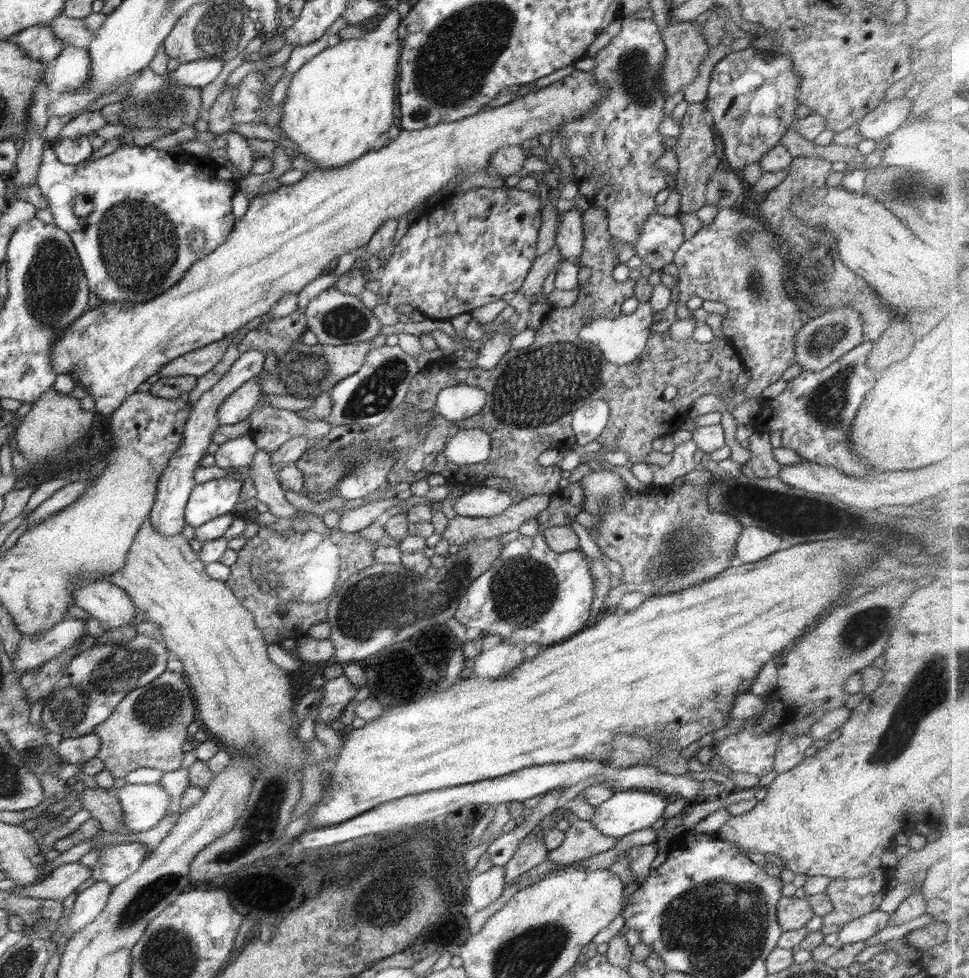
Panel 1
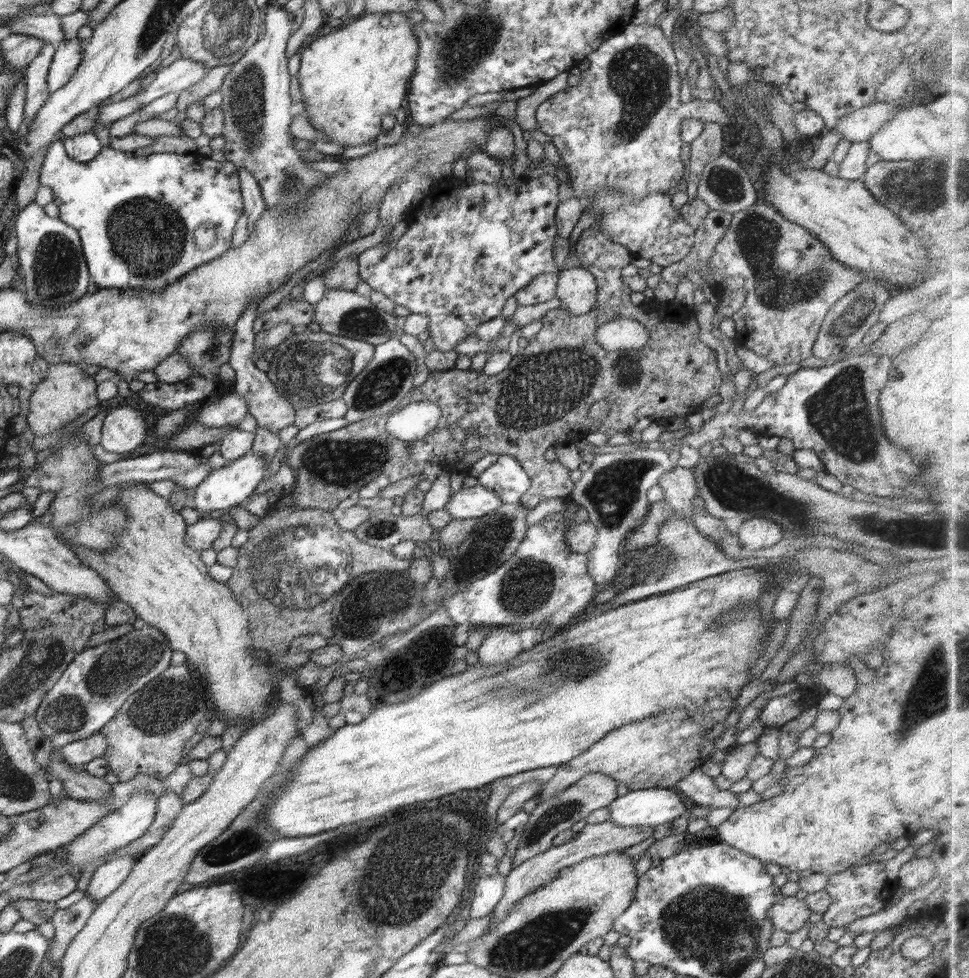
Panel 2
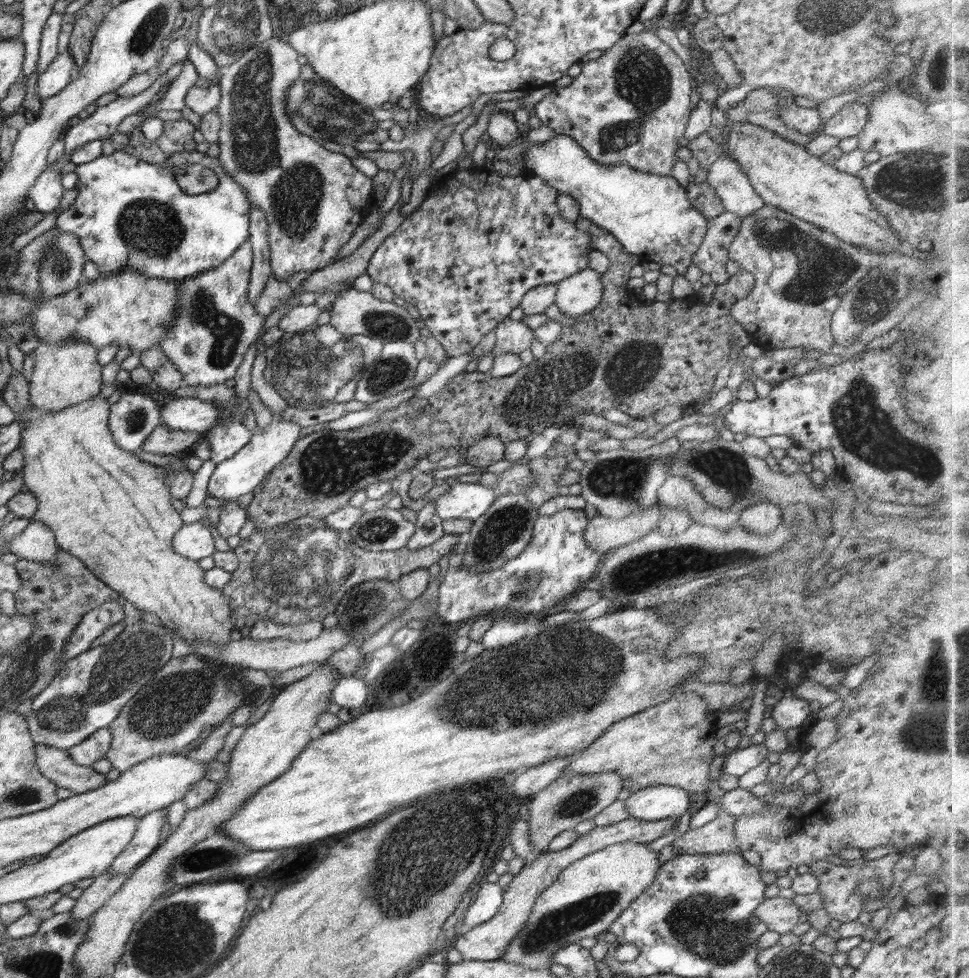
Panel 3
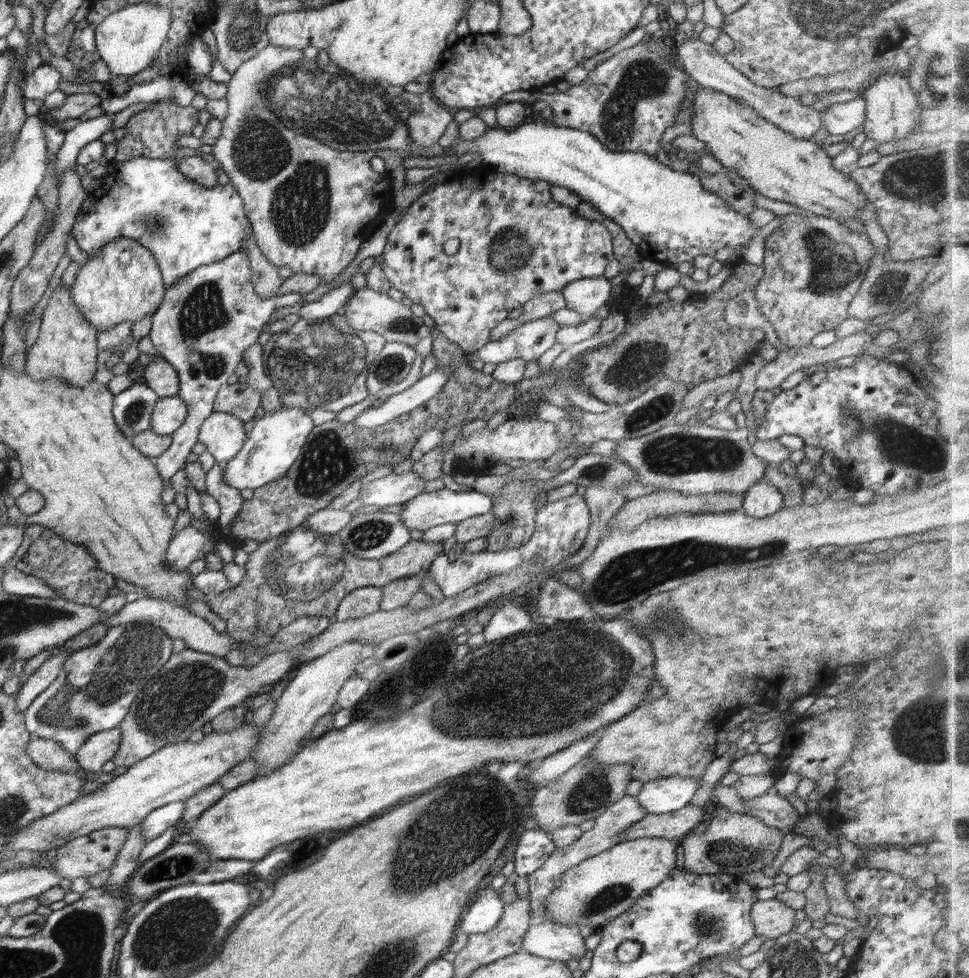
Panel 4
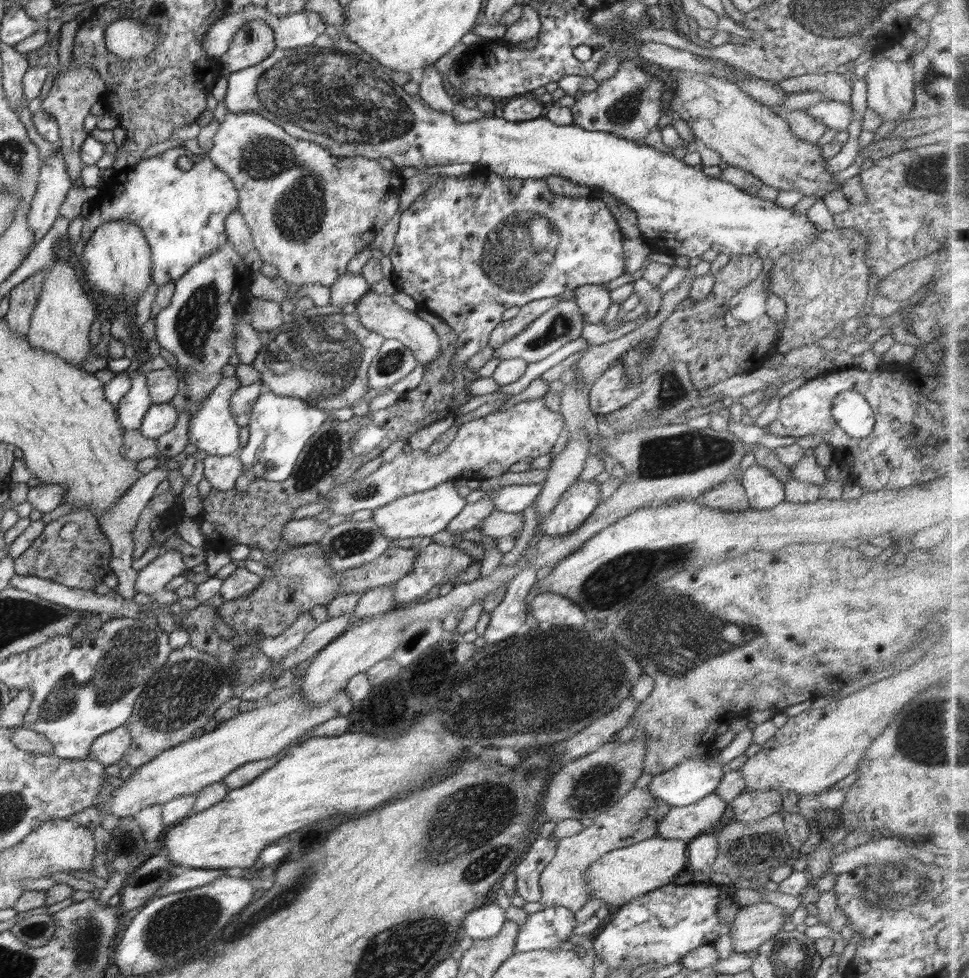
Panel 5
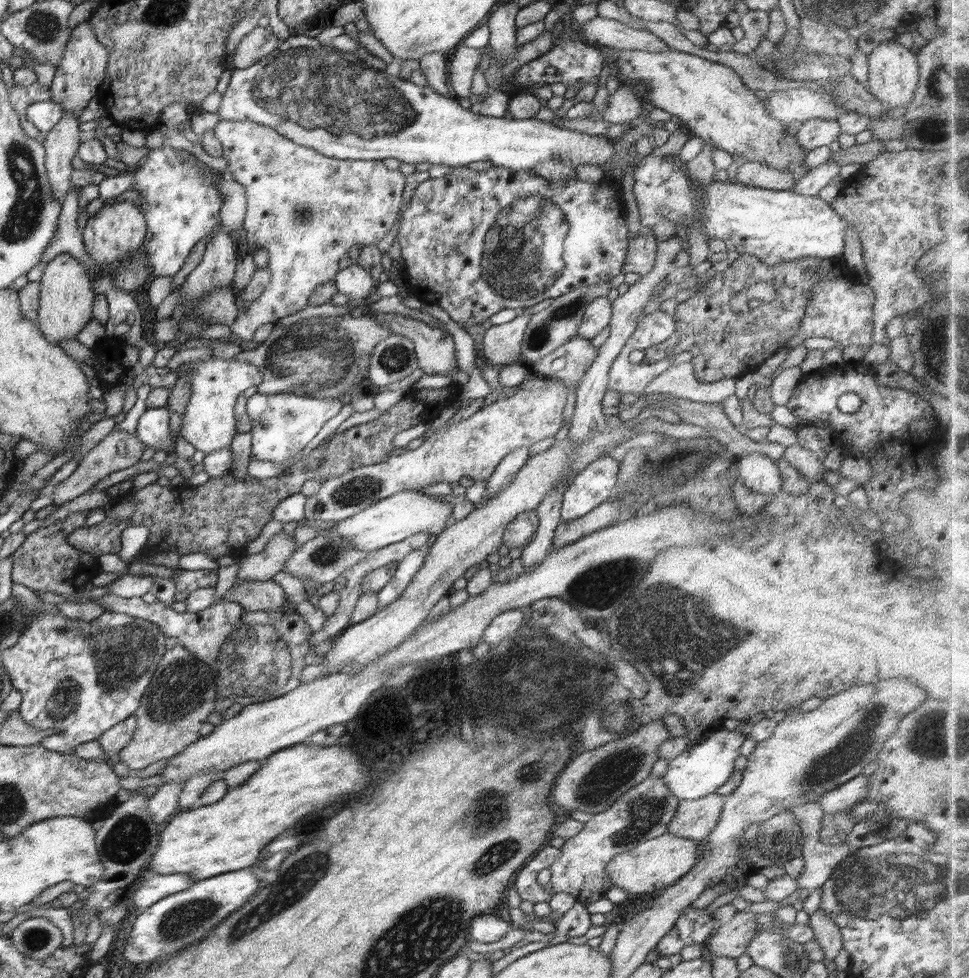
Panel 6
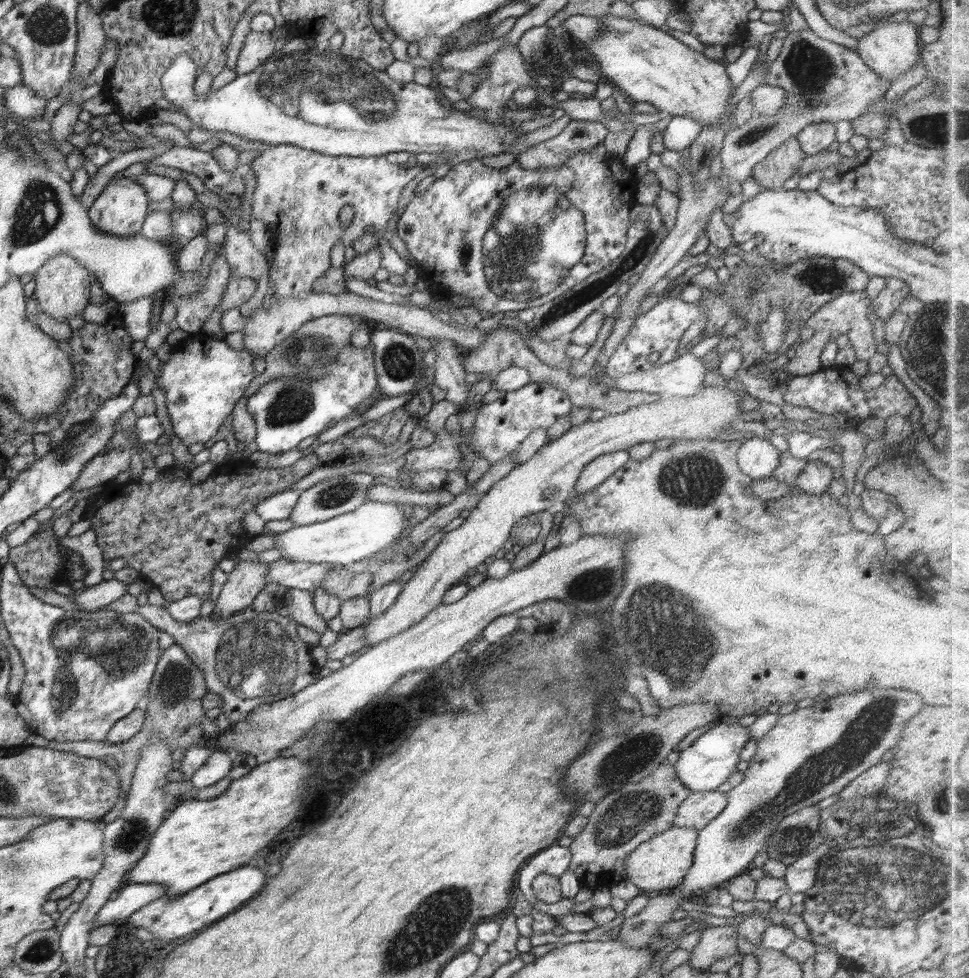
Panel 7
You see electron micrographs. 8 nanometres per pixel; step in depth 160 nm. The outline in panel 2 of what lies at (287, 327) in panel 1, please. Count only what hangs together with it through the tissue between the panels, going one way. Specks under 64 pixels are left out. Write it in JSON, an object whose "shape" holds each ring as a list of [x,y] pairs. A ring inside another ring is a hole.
{"shape":[[[289,296],[284,298],[282,302],[273,310],[270,310],[260,317],[254,319],[252,332],[256,335],[267,328],[276,326],[279,322],[289,322],[294,324],[291,333],[303,333],[308,328],[308,324],[313,322],[313,307],[304,299],[302,301],[289,301]]]}

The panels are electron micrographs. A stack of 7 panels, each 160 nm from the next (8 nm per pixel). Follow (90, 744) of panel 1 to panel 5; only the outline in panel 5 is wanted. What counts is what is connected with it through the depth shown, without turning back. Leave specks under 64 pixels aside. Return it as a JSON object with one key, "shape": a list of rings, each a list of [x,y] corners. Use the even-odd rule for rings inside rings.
{"shape":[[[127,725],[112,729],[110,733],[102,734],[91,745],[90,758],[103,763],[104,766],[116,764],[128,752],[132,742]]]}

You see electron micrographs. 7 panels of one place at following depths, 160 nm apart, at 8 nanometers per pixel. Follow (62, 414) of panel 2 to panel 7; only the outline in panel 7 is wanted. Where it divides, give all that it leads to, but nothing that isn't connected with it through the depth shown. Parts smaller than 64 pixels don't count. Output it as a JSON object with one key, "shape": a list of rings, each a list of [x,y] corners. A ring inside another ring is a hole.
{"shape":[[[60,254],[52,257],[34,277],[36,287],[32,298],[38,300],[41,314],[64,322],[86,308],[90,300],[90,284],[94,278],[90,276],[87,267],[72,258],[72,255]]]}

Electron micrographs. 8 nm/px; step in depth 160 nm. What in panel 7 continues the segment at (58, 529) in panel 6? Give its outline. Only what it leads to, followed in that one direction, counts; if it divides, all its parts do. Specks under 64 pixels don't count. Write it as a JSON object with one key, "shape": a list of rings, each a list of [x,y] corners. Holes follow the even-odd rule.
{"shape":[[[52,527],[34,533],[24,544],[9,550],[10,561],[19,572],[22,579],[29,587],[52,589],[54,584],[63,582],[58,576],[58,567],[62,561],[62,555],[58,544],[54,542],[54,531]]]}

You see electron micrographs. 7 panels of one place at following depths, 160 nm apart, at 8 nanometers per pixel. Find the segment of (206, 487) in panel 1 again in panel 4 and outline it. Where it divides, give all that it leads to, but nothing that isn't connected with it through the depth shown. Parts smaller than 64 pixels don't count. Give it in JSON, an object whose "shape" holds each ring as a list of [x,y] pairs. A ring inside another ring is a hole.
{"shape":[[[284,405],[278,412],[261,412],[256,417],[256,423],[240,453],[226,463],[223,481],[238,491],[255,491],[275,478],[286,476],[297,463],[298,456],[315,426],[308,411],[298,406],[290,408]]]}

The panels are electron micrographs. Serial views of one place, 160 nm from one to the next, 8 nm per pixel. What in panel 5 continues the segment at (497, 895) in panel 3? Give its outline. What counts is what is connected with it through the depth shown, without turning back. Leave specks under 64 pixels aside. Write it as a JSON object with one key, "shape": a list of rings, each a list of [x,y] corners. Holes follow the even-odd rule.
{"shape":[[[486,904],[464,918],[466,936],[473,940],[486,940],[497,936],[506,922],[505,910],[499,904]]]}

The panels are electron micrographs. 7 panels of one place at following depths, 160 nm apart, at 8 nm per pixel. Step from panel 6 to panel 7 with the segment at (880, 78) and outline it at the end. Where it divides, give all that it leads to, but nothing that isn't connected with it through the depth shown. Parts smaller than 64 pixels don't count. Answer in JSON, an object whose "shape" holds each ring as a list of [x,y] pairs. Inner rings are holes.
{"shape":[[[886,17],[884,18],[884,22],[881,22],[881,20],[876,21],[877,28],[875,30],[858,38],[857,53],[864,60],[866,66],[875,70],[882,80],[887,80],[888,82],[896,81],[899,76],[903,76],[905,72],[909,72],[919,62],[919,52],[922,44],[919,40],[918,29],[922,20],[922,17],[913,17],[905,22],[895,23],[889,22]]]}

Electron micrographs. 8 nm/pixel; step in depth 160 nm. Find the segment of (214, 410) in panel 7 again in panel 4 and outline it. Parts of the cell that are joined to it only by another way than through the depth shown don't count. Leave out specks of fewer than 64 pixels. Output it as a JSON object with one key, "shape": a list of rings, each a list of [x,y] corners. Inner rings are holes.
{"shape":[[[213,412],[204,419],[200,427],[198,441],[206,445],[206,450],[218,464],[233,460],[246,443],[245,423],[224,412]]]}

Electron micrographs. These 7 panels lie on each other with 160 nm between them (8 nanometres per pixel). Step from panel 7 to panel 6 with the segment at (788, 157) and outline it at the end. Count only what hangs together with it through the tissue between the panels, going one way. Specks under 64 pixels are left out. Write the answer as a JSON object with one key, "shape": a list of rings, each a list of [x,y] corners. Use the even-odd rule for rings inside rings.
{"shape":[[[744,162],[736,172],[738,183],[766,190],[792,190],[797,183],[789,170],[776,170],[763,162]]]}

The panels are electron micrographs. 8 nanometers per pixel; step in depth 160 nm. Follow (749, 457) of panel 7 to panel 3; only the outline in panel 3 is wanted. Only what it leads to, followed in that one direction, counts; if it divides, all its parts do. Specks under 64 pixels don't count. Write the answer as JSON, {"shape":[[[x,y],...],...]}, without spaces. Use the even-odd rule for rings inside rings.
{"shape":[[[762,501],[762,503],[756,503],[742,510],[738,523],[748,532],[760,536],[771,534],[779,524],[782,524],[781,509],[768,501]]]}

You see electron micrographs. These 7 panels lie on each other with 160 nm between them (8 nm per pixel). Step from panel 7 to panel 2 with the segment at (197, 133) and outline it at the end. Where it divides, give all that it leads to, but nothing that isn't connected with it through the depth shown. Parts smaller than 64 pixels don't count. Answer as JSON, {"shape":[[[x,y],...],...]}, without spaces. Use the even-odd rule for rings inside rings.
{"shape":[[[279,6],[270,7],[266,10],[264,18],[264,38],[257,40],[245,55],[237,60],[224,78],[224,84],[220,91],[223,94],[223,104],[219,107],[224,115],[223,136],[226,138],[225,147],[222,152],[226,158],[233,162],[237,168],[248,169],[257,180],[261,188],[261,195],[267,207],[280,209],[285,215],[295,216],[295,212],[310,207],[307,198],[311,195],[311,190],[321,185],[331,175],[320,170],[312,170],[303,159],[300,159],[300,151],[294,149],[292,140],[294,137],[289,133],[289,126],[292,122],[290,106],[292,100],[290,96],[291,76],[288,73],[288,58],[286,57],[286,42],[292,34],[292,26],[296,17],[281,9]]]}

